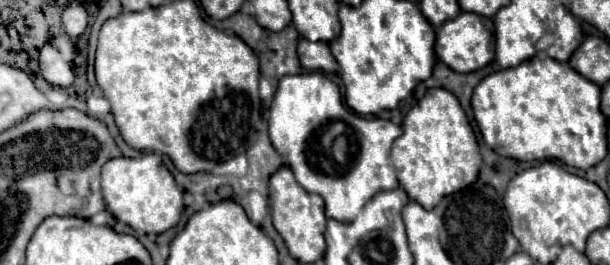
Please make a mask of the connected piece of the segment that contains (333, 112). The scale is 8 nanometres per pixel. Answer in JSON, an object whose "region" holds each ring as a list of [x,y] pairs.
{"region":[[[301,73],[301,75],[287,75],[279,81],[275,99],[271,103],[271,117],[269,117],[269,139],[275,151],[285,157],[289,169],[293,171],[297,183],[307,191],[321,195],[325,201],[325,215],[329,219],[337,219],[341,223],[351,223],[361,207],[379,191],[395,189],[397,177],[395,169],[389,159],[389,149],[393,141],[399,137],[401,127],[379,119],[379,117],[359,117],[355,111],[347,109],[341,99],[339,87],[329,81],[323,73]]]}

